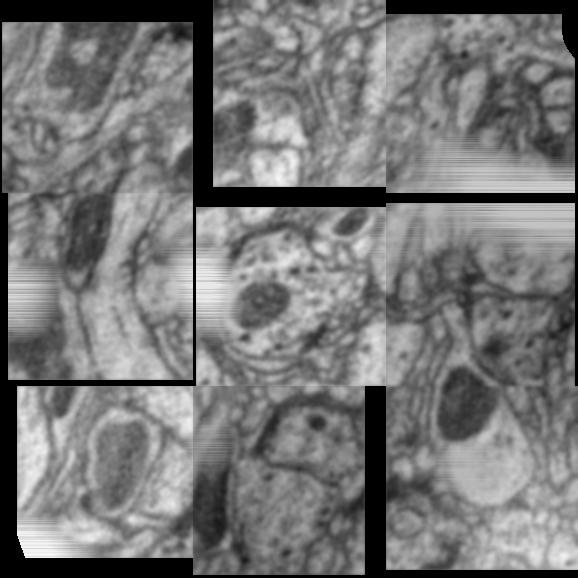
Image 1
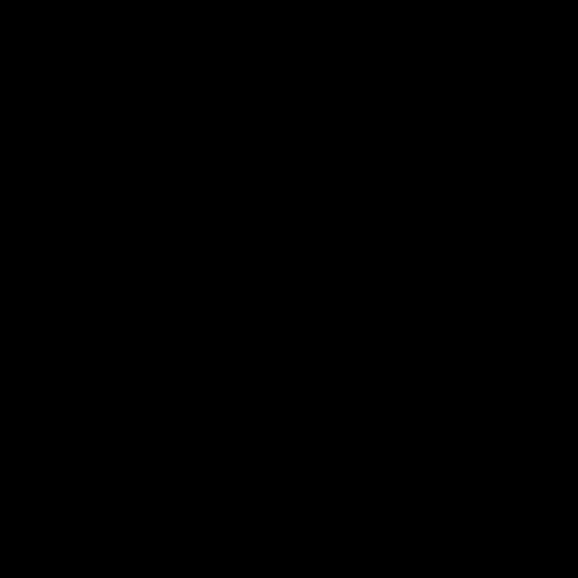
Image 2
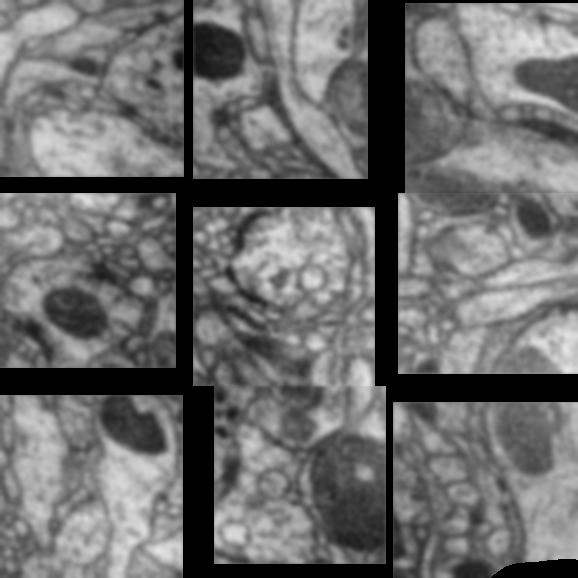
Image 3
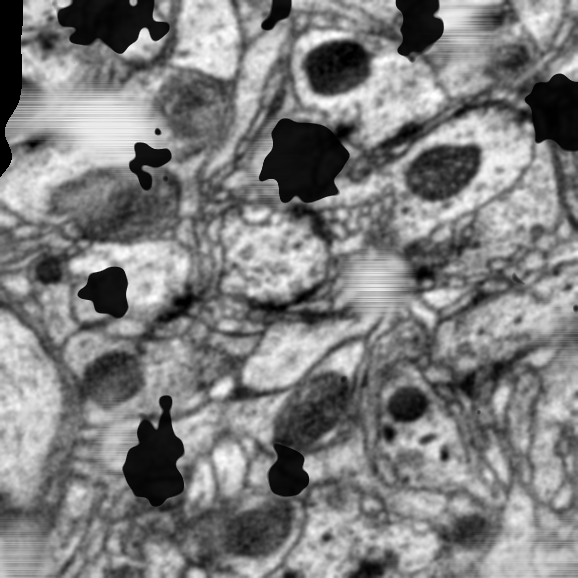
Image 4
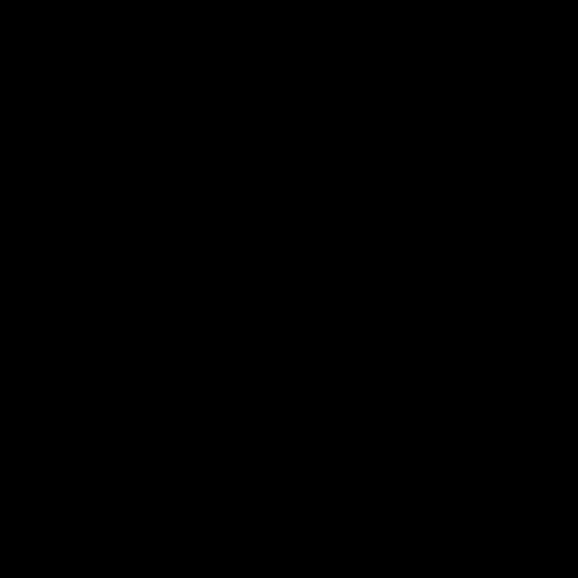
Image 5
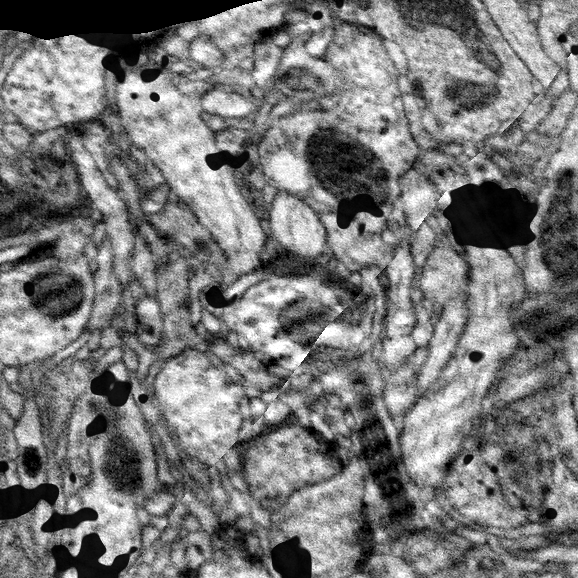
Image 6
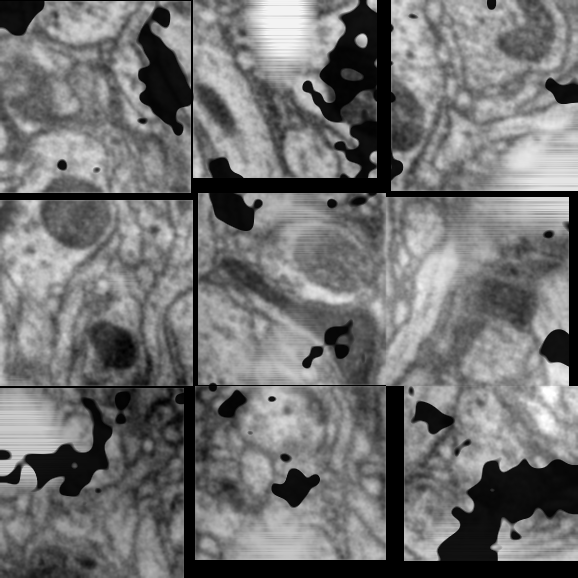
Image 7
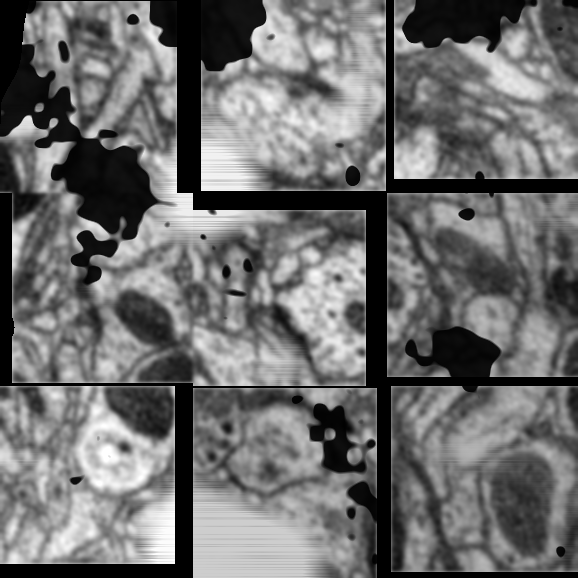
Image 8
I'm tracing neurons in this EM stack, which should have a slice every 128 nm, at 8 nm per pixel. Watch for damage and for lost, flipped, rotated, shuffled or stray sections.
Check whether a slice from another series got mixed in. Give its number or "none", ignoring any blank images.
none

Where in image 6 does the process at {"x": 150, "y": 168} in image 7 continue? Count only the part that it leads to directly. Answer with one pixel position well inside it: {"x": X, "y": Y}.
{"x": 143, "y": 266}

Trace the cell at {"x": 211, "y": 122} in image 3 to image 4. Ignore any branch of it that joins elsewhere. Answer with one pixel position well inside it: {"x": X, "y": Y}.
{"x": 372, "y": 88}

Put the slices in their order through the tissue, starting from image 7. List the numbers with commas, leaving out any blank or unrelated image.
7, 6, 1, 8, 3, 4

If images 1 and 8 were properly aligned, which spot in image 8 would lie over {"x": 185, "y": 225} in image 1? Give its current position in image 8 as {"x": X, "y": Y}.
{"x": 465, "y": 241}

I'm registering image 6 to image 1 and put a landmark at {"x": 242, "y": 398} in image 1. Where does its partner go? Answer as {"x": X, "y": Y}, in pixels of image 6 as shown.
{"x": 351, "y": 407}

